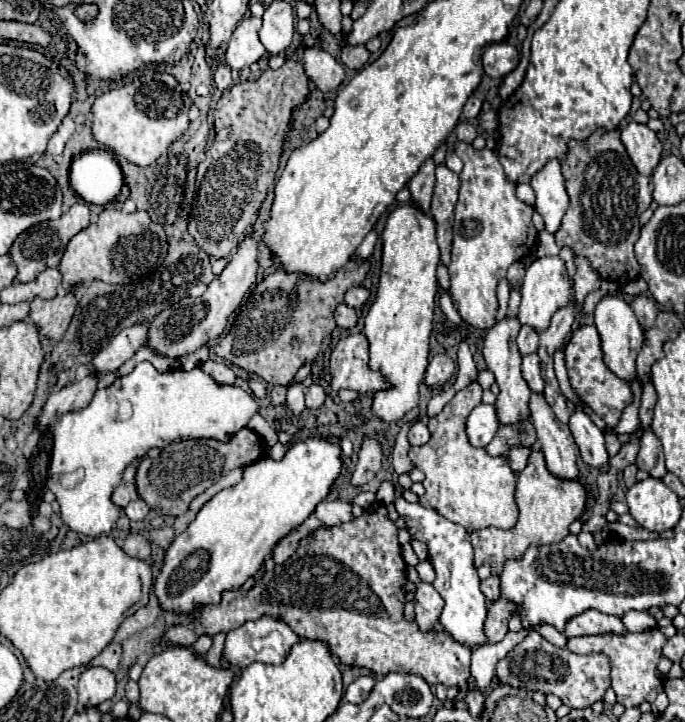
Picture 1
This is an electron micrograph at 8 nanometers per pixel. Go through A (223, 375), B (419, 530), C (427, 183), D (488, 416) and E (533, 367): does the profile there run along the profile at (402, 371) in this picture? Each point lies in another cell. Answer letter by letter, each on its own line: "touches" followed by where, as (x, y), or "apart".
A: apart
B: apart
C: touches (419, 206)
D: apart
E: apart

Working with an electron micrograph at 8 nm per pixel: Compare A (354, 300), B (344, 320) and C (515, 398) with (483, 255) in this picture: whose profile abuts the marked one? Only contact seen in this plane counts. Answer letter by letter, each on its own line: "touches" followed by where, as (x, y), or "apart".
A: apart
B: apart
C: touches (491, 327)

